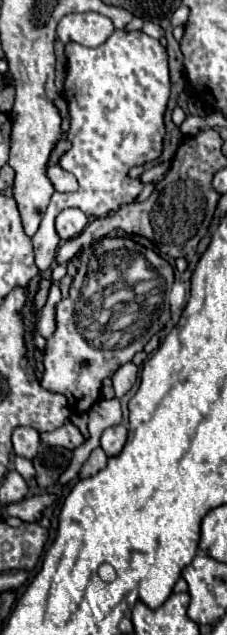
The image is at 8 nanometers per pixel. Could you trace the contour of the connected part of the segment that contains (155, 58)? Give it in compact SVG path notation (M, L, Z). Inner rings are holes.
M114 31L106 43L100 47L84 47L78 43L66 43L66 83L64 83L64 97L68 101L70 113L70 129L68 139L72 141L72 149L60 159L60 167L70 171L78 179L78 191L70 197L52 197L48 209L42 217L40 229L32 237L36 267L46 271L52 261L56 259L56 249L60 245L58 233L54 229L54 219L62 209L78 207L86 215L92 217L106 217L110 211L116 211L124 203L136 201L142 191L140 179L130 179L128 171L136 165L150 163L158 159L162 153L162 139L164 139L164 111L170 95L170 77L168 77L168 55L166 49L160 45L158 39L148 37L142 31Z

